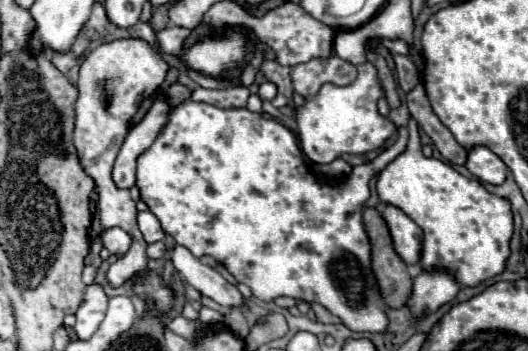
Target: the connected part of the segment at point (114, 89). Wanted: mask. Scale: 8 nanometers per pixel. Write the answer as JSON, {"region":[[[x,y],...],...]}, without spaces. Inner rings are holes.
{"region":[[[118,39],[96,47],[80,65],[78,77],[78,101],[76,101],[76,129],[74,145],[78,149],[78,159],[82,169],[94,179],[98,187],[98,211],[104,230],[112,227],[124,229],[132,237],[130,251],[110,265],[106,281],[110,287],[126,285],[136,279],[138,273],[148,269],[146,241],[136,225],[136,203],[128,189],[118,189],[112,181],[112,165],[120,151],[120,145],[128,133],[128,121],[138,111],[144,97],[152,95],[168,73],[168,65],[158,51],[154,51],[146,41],[140,39]]]}

